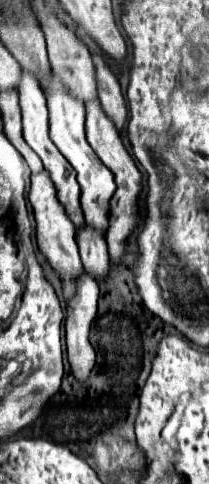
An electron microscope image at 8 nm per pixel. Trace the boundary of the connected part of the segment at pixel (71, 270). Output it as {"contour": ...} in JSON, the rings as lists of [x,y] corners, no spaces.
{"contour":[[[40,172],[32,176],[32,186],[28,192],[28,200],[32,204],[34,210],[34,218],[36,218],[36,242],[38,242],[38,250],[44,254],[46,262],[50,264],[50,268],[58,274],[60,282],[64,284],[64,280],[76,280],[76,276],[80,276],[82,262],[78,256],[78,244],[74,240],[76,232],[74,232],[74,224],[68,220],[62,204],[56,198],[56,188],[48,176],[48,172]]]}

